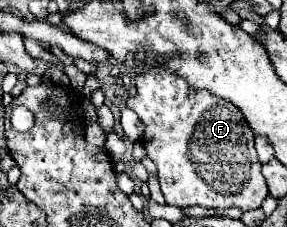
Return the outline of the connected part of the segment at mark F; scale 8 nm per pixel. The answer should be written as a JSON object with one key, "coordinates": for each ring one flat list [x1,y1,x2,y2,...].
{"coordinates":[[148,71,136,77,136,95,126,99,126,107,132,109,140,121,144,123,142,145,148,157,158,167,158,181,168,205,190,207,202,205,212,209,230,209,236,207,240,211,252,211,262,205,268,197,268,185,264,175,260,173,262,163,258,161,254,149,254,133,250,125,244,121,244,115,232,107,230,101,216,97,208,91,194,91,184,77,176,77,176,73,164,71]]}

